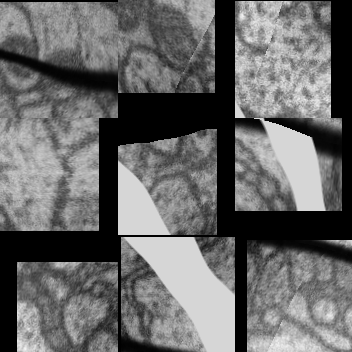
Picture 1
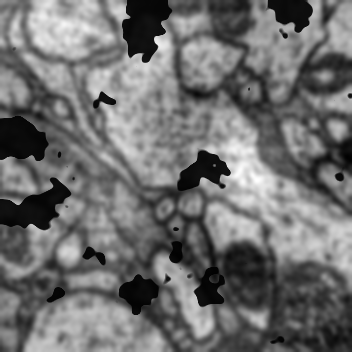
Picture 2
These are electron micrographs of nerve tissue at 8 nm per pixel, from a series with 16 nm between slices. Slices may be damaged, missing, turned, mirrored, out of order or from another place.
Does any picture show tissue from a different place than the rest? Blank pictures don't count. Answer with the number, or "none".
none

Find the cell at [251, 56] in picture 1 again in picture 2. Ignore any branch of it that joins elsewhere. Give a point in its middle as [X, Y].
[348, 288]

